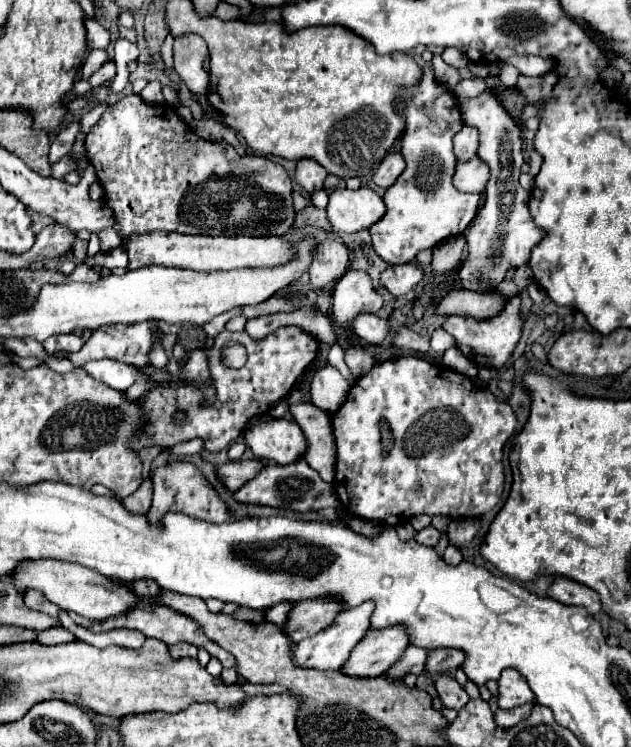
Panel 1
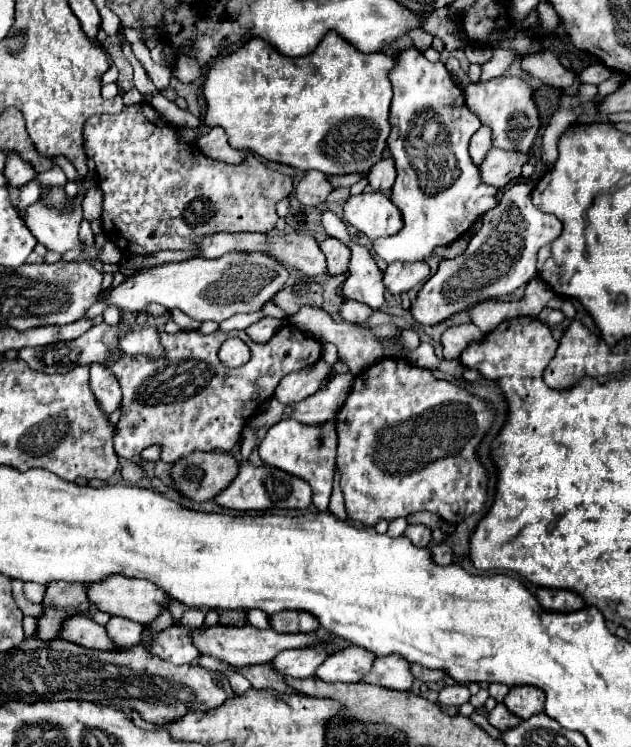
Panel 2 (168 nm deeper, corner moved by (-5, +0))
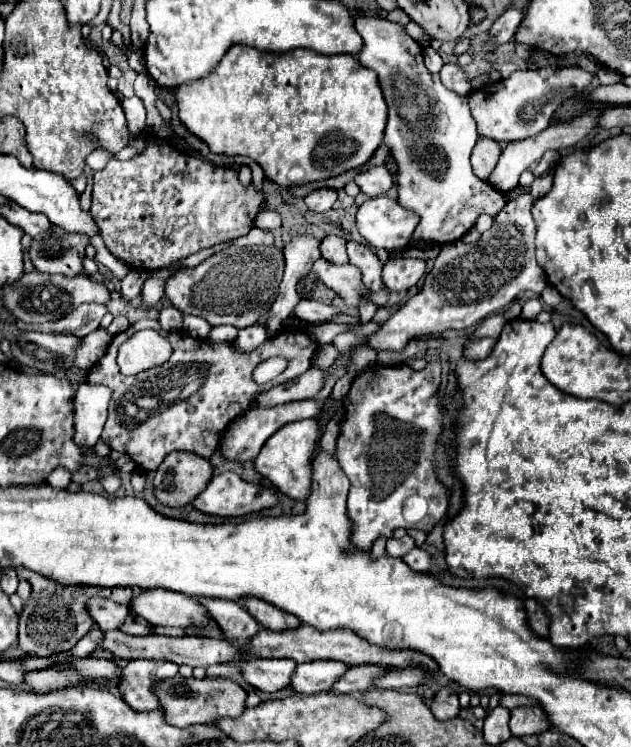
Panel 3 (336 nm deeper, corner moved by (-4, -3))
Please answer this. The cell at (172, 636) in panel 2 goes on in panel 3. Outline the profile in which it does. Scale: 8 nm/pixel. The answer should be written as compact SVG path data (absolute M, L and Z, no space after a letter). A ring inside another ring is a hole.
M140 659L130 661L122 671L120 693L122 699L134 711L154 711L158 709L158 699L150 693L150 685L156 679L174 677L178 673L178 665L170 661L154 661L154 659Z

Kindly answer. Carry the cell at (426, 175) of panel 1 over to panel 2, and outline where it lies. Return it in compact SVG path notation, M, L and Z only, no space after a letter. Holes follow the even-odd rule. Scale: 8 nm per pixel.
M405 46L395 56L395 66L389 72L389 80L393 84L393 104L391 104L391 134L389 134L389 150L395 158L397 178L393 184L391 200L403 214L403 230L395 236L379 238L373 242L373 250L385 262L415 262L427 260L437 246L449 246L457 238L469 232L479 216L497 206L497 188L487 186L479 178L479 168L471 162L467 152L471 136L479 130L481 122L471 110L467 110L463 90L455 86L447 68L441 62L429 62L421 50L415 46Z

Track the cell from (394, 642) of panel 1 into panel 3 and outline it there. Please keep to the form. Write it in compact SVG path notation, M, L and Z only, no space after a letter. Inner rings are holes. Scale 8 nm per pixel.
M310 661L300 663L294 673L294 689L298 693L318 693L330 691L334 681L342 677L350 667L342 661Z

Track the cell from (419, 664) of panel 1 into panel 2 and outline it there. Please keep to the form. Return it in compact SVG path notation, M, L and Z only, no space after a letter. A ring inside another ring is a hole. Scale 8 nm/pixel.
M399 654L377 656L369 674L361 678L367 684L379 684L391 690L409 690L413 684L413 676L409 672L409 662L399 658Z

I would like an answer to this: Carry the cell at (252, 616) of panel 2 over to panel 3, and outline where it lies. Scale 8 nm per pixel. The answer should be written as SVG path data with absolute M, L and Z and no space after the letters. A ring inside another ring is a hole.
M200 601L200 603L218 621L220 629L224 631L224 637L232 643L248 641L260 629L258 621L240 603L234 601Z

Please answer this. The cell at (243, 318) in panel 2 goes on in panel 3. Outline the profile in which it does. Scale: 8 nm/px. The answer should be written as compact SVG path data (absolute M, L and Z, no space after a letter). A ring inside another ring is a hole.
M230 325L228 327L214 327L210 331L208 339L212 339L212 341L234 341L236 335L238 335L236 327L230 327Z

